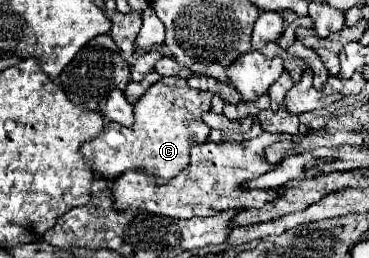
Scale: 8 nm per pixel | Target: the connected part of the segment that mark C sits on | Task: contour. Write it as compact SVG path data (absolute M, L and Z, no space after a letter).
M160 78L134 104L134 126L126 128L116 122L110 122L96 138L88 140L82 146L82 154L92 166L92 170L108 180L118 178L118 174L126 170L142 168L156 174L158 182L166 182L190 162L190 148L208 140L212 128L202 122L202 114L210 110L212 96L214 94L208 90L202 92L190 88L184 78Z

